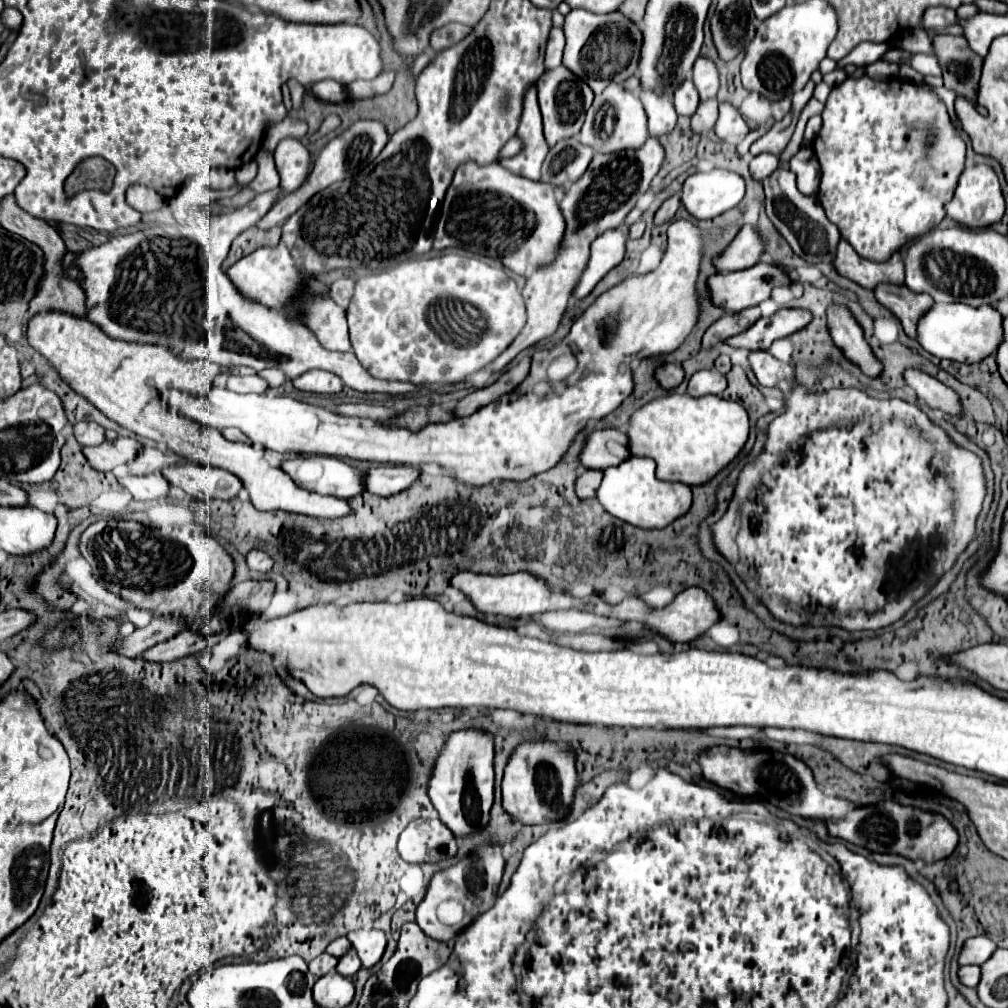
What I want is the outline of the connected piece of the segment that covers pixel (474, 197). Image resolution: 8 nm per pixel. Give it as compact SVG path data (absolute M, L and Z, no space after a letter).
M468 162L456 170L454 180L442 202L440 220L434 234L434 250L464 248L480 256L502 260L502 264L508 270L516 272L518 276L530 276L536 268L550 264L552 256L556 256L560 248L562 236L564 236L564 216L554 198L552 184L534 182L534 180L516 176L506 168L502 168L500 164L476 166L474 162Z

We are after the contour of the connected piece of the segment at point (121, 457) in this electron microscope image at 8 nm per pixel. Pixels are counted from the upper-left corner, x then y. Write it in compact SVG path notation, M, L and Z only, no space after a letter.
M116 438L116 440L104 440L98 446L82 448L88 464L98 472L110 472L120 464L128 464L142 444L134 438Z

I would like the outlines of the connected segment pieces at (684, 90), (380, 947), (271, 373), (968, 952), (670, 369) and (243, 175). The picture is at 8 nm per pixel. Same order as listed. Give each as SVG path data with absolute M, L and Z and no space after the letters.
M686 80L676 92L674 92L674 106L680 116L692 116L698 108L698 94L692 84L692 80Z
M354 930L346 936L352 944L352 948L358 952L362 966L364 968L372 968L380 962L384 948L386 948L386 938L382 930Z
M270 368L270 370L262 370L262 372L258 372L258 376L266 378L266 380L268 380L268 384L270 384L270 388L282 386L282 384L288 380L288 378L284 376L284 372L280 372L280 370L276 370L276 368Z
M974 936L974 938L968 938L960 950L960 956L958 956L958 964L964 966L964 964L984 964L992 952L996 950L996 944L992 940L988 940L986 936Z
M662 364L660 368L656 368L654 378L658 380L658 384L664 390L672 390L684 380L684 370L680 366L674 366L674 364Z
M255 160L244 163L235 170L235 178L239 184L250 183L257 175L258 165Z

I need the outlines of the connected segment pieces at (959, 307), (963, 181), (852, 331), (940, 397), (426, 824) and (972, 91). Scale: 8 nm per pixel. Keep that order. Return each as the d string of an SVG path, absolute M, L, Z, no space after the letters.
M934 304L918 322L918 342L920 346L948 360L958 360L962 364L976 364L998 350L1002 344L1002 316L992 306L964 306L964 304Z
M984 164L966 168L960 176L954 198L946 204L946 214L948 214L948 218L956 220L958 224L962 224L966 228L986 228L994 222L998 222L1004 216L1004 198L1002 198L1002 190L1000 190L996 172Z
M832 304L826 310L828 316L828 332L832 336L834 346L842 350L842 354L860 368L862 374L876 378L882 374L884 366L874 356L870 344L864 338L862 326L856 322L852 312L842 304Z
M906 370L904 378L906 378L906 384L916 390L918 400L928 404L930 408L938 408L950 416L958 416L962 412L960 396L952 388L938 382L936 378L920 370Z
M414 820L400 834L398 852L402 860L422 864L452 858L458 852L454 834L438 820Z
M938 34L932 38L934 56L940 62L944 86L954 90L960 98L976 104L980 80L980 56L976 56L962 36Z

